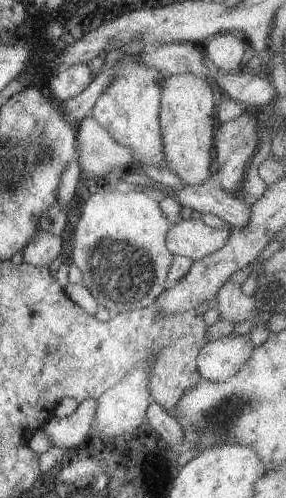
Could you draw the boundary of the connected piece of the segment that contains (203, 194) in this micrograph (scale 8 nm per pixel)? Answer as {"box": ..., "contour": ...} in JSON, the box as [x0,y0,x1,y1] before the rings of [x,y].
{"box":[149,173,251,228],"contour":[[[215,173],[199,185],[184,185],[181,189],[174,189],[173,186],[155,184],[149,188],[160,192],[163,196],[172,197],[182,208],[213,213],[226,221],[230,228],[244,228],[251,215],[250,207],[240,196],[224,190],[218,174]]]}

